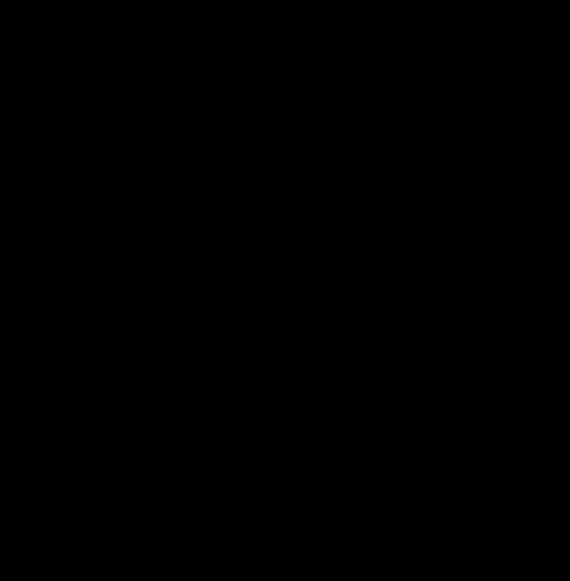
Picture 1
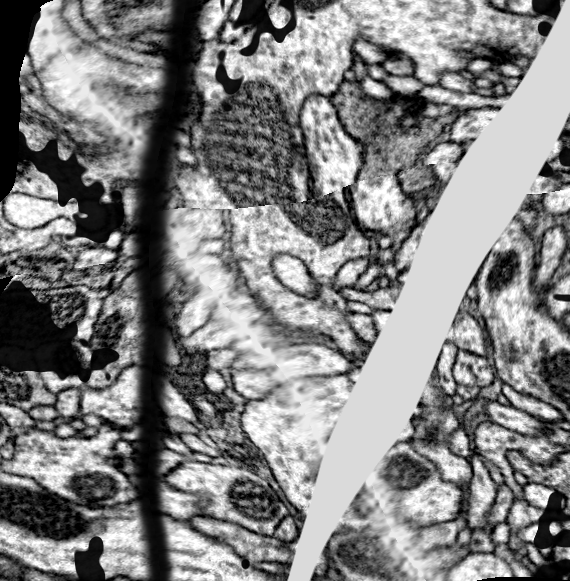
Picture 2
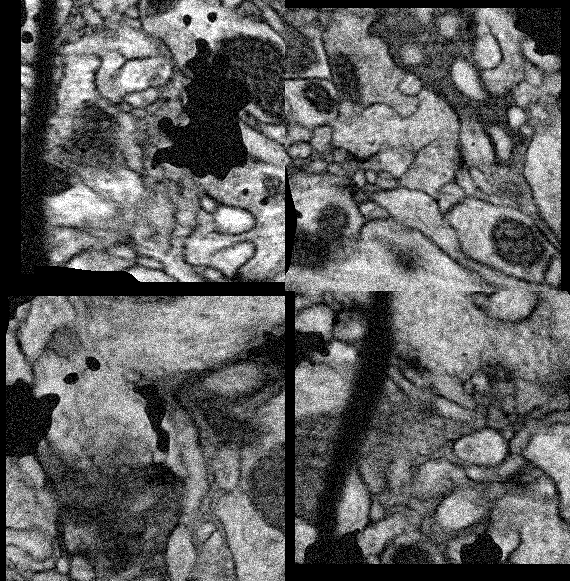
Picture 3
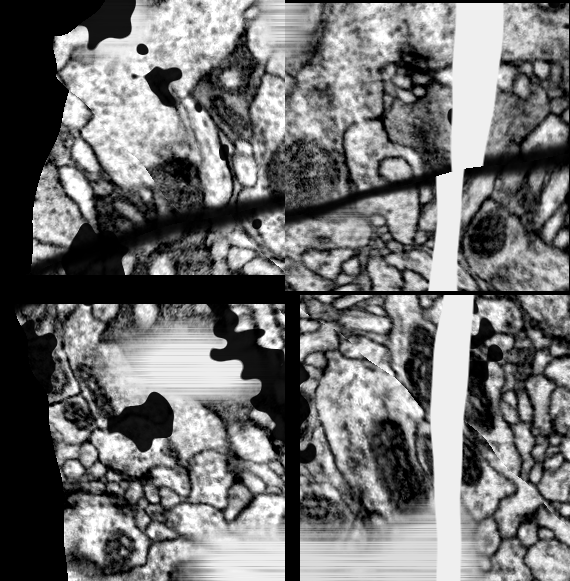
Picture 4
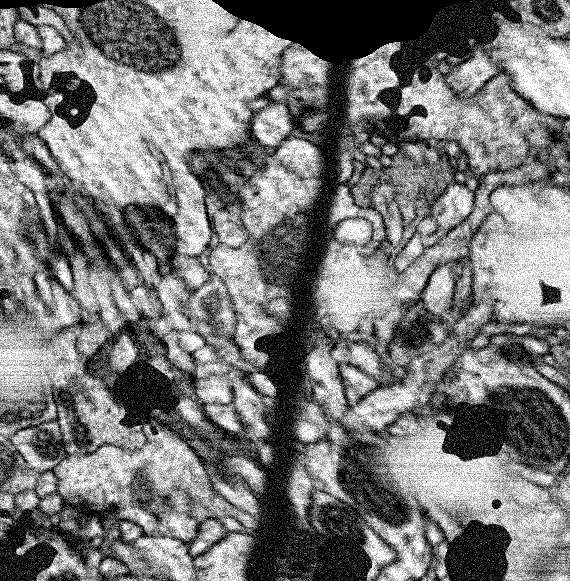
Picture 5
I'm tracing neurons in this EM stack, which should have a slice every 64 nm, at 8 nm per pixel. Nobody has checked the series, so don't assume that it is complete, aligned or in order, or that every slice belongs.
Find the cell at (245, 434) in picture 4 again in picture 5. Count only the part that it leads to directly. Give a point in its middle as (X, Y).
(233, 491)

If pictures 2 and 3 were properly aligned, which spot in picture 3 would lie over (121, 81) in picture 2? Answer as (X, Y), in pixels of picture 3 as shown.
(111, 410)

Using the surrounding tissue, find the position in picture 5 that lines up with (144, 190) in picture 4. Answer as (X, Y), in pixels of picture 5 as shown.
(92, 186)

